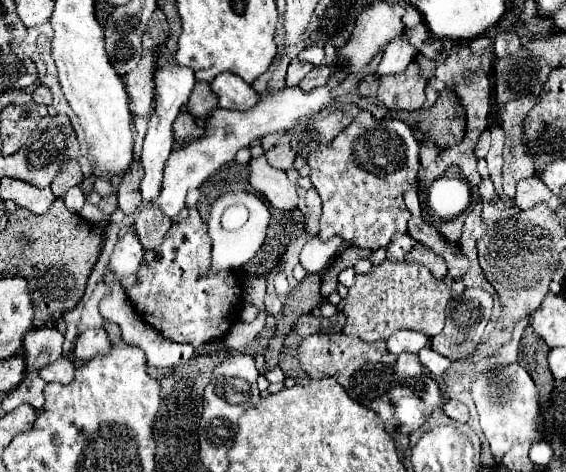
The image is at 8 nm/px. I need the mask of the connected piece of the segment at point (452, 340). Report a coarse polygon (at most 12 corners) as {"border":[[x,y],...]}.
{"border":[[467,288],[449,302],[431,348],[449,360],[471,356],[493,298]]}

